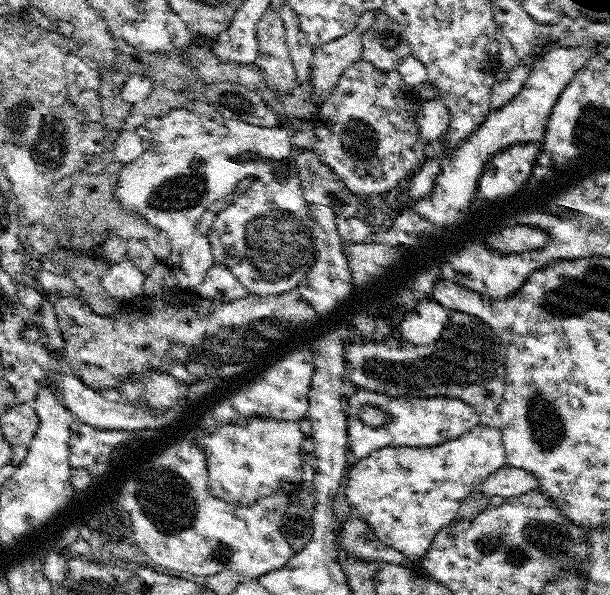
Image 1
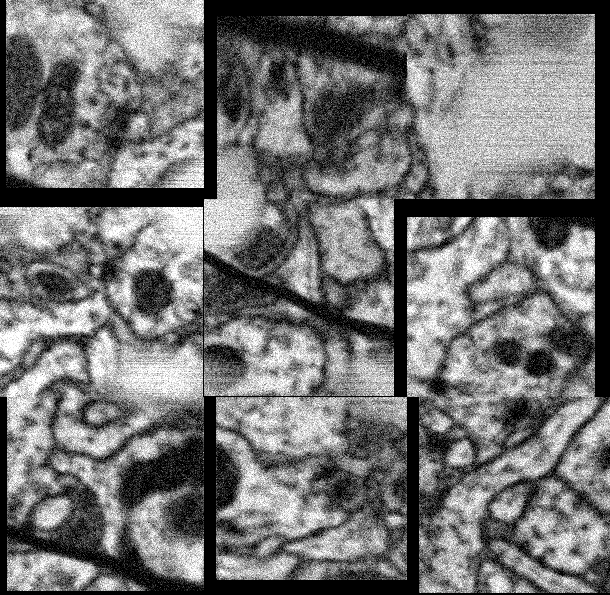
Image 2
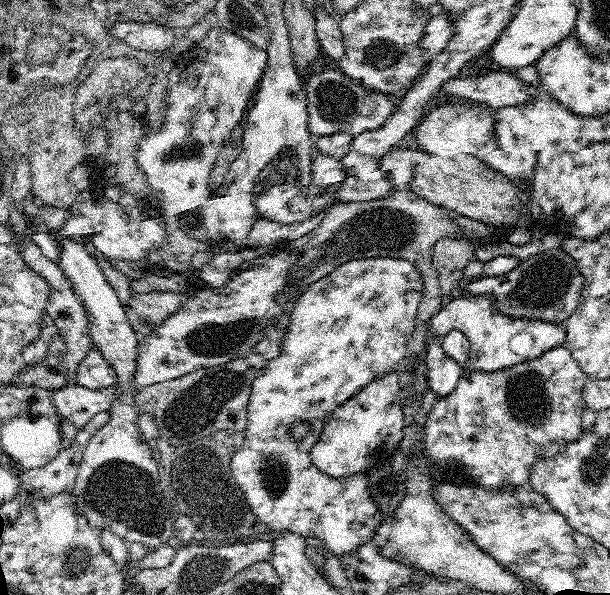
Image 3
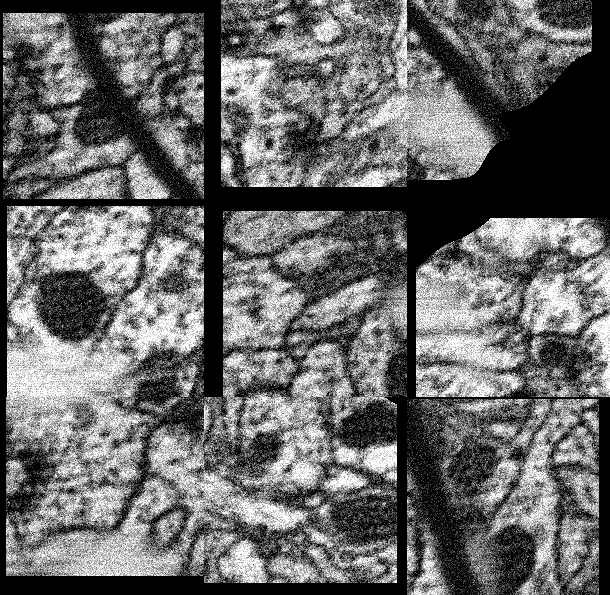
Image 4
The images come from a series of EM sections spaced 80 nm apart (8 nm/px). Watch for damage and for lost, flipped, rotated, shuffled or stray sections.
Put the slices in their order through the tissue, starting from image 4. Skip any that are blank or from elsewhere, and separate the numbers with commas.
4, 3, 1, 2

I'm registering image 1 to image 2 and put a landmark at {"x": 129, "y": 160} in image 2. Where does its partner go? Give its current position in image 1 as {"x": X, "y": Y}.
{"x": 124, "y": 175}

